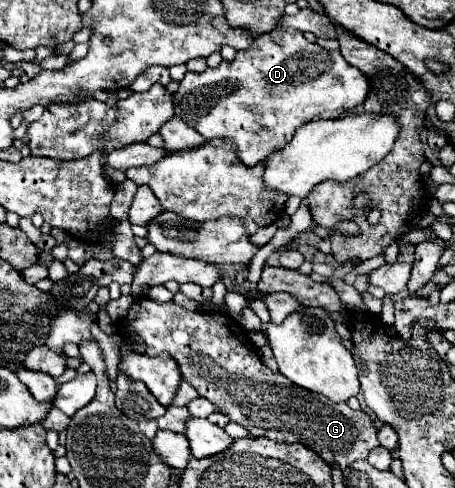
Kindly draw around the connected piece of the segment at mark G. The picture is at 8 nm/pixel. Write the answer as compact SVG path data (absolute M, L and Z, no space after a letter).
M141 297L134 301L127 315L118 323L118 330L124 336L126 329L127 334L135 332L144 340L147 345L145 353L149 357L157 357L163 351L171 353L171 357L175 357L175 361L179 363L183 379L189 381L199 391L199 395L203 395L211 403L215 403L219 407L219 411L225 413L231 421L245 427L251 433L251 437L267 437L267 439L283 441L283 443L303 443L303 445L311 447L313 451L317 451L327 463L337 461L337 465L341 469L357 459L367 459L369 451L379 445L377 429L367 413L351 411L347 403L335 405L327 397L301 389L295 383L291 383L287 377L283 377L281 373L273 373L271 369L267 369L263 365L257 349L253 349L251 343L245 341L247 335L245 335L243 327L237 321L225 317L225 313L187 311L187 309L175 305L173 301L155 303L151 299Z

